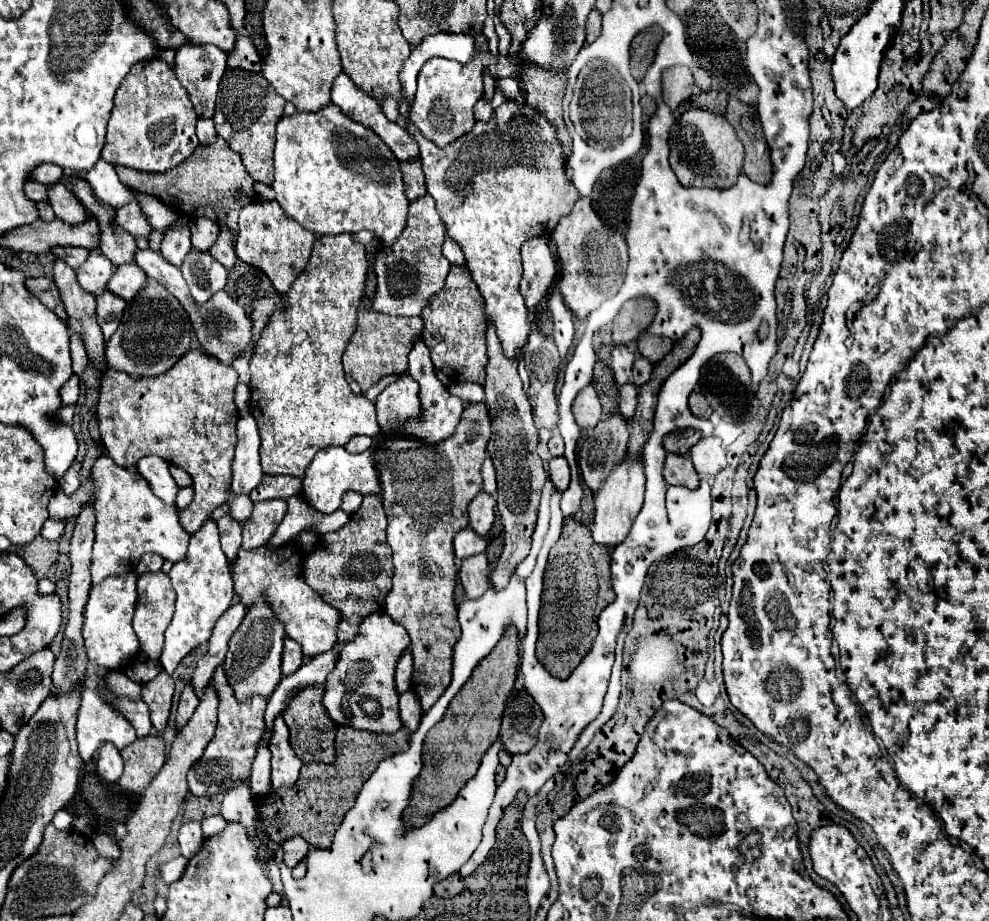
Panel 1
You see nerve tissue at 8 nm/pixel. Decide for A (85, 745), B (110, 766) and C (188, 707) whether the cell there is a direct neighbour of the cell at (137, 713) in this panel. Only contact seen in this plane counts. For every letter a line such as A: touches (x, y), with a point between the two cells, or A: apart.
A: touches (122, 713)
B: apart
C: apart

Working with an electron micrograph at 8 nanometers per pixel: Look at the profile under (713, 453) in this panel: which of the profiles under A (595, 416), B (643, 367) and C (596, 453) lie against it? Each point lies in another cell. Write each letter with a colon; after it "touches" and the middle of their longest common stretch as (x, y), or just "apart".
A: apart
B: apart
C: apart

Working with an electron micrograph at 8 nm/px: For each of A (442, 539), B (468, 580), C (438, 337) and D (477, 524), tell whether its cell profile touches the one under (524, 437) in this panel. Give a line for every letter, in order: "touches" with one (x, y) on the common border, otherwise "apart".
A: touches (490, 425)
B: touches (489, 578)
C: touches (486, 353)
D: touches (495, 508)

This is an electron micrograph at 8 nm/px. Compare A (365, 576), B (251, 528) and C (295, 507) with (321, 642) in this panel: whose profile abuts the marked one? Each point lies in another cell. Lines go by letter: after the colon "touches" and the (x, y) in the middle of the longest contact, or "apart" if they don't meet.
A: touches (322, 598)
B: touches (254, 548)
C: touches (278, 545)

